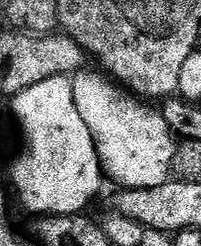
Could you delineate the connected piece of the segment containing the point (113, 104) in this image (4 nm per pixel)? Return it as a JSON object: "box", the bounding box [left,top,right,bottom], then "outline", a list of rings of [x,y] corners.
{"box":[70,68,177,190],"outline":[[[84,68],[70,79],[71,91],[75,108],[91,134],[95,151],[99,153],[99,165],[104,175],[110,181],[112,178],[116,187],[128,190],[157,188],[157,184],[165,184],[171,178],[171,160],[175,154],[177,138],[165,124],[162,113],[158,109],[150,110],[147,107],[150,105],[144,104],[136,95],[116,84],[110,77],[99,72],[90,74],[89,71],[90,69]]]}

